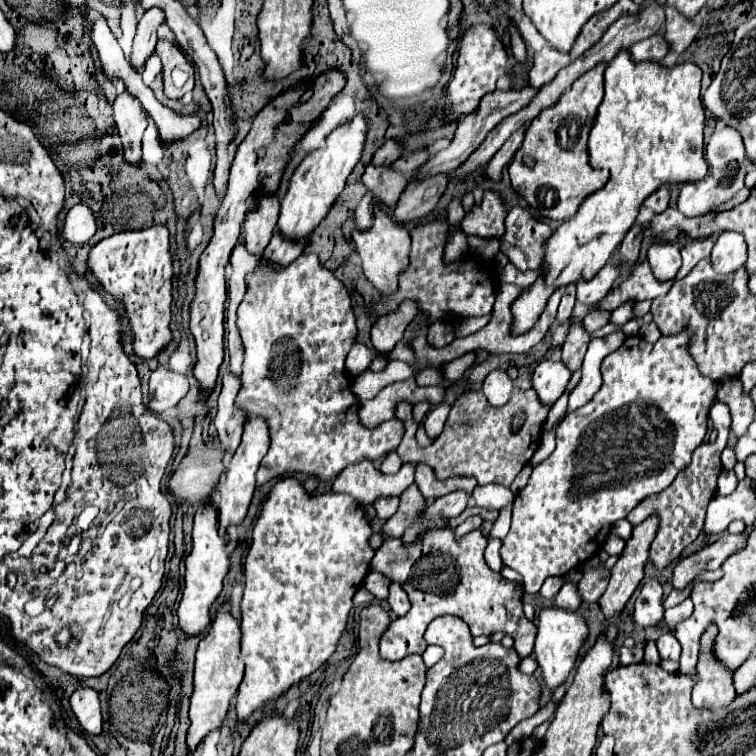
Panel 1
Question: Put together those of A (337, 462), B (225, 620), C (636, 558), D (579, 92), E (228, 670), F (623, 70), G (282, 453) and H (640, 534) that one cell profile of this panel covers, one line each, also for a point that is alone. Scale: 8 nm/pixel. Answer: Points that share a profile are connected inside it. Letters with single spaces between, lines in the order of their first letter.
A G
B E
C H
D
F

